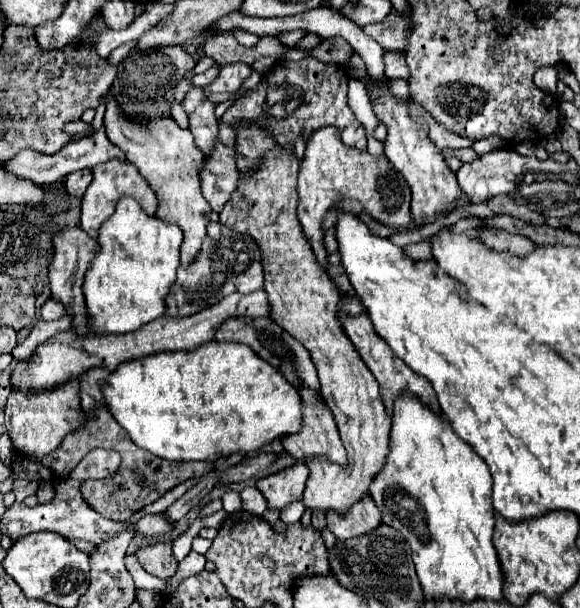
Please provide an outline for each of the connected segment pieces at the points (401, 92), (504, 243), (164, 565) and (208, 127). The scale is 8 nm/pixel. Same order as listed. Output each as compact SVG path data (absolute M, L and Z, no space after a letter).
M402 78L390 80L388 82L388 90L390 90L390 94L396 94L396 98L404 98L404 100L410 98L410 94L408 94L408 80L402 80Z
M494 230L494 232L482 232L480 240L496 252L508 252L508 254L516 254L516 256L528 256L530 252L534 252L538 246L522 236L522 234L510 234L504 230Z
M170 544L146 546L144 550L138 552L138 560L146 572L150 572L158 578L170 578L172 572L176 572L176 562L172 558L172 546Z
M204 102L190 116L190 132L194 134L194 142L202 154L210 154L218 142L218 136L220 136L214 108L216 108L216 104Z

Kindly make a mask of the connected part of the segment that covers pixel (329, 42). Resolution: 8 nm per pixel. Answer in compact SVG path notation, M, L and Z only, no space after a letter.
M336 36L325 39L316 47L316 58L325 63L332 62L345 65L353 52L352 47L345 39Z

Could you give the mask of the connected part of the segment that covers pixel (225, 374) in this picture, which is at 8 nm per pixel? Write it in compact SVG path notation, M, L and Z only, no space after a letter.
M214 340L192 352L160 352L160 354L150 354L150 356L136 358L130 362L122 362L118 366L118 370L108 376L108 386L104 388L104 398L106 398L108 410L118 420L118 424L130 434L134 444L152 452L154 456L166 458L166 460L214 462L218 458L226 458L232 454L250 454L250 452L258 452L272 440L282 438L286 434L294 434L302 428L302 398L300 398L298 390L280 372L276 372L272 366L268 366L268 362L264 362L262 358L258 358L258 354L252 354L252 350L248 350L248 346L238 344L238 342L216 342Z

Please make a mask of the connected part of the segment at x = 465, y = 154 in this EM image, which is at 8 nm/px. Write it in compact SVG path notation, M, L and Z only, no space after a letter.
M444 148L441 150L441 154L443 157L455 156L459 158L462 162L466 162L466 160L472 160L472 158L476 158L476 152L472 152L470 148L462 148L462 149L451 149Z

